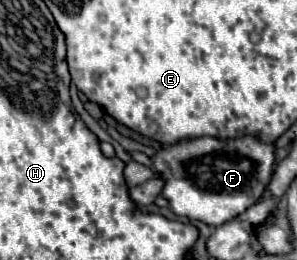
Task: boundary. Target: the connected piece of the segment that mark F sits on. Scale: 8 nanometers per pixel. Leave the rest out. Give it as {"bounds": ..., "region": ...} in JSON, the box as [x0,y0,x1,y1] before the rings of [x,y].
{"bounds":[153,137,275,227],"region":[[[199,137],[193,141],[181,141],[177,145],[163,147],[153,157],[153,163],[155,173],[161,173],[165,179],[163,197],[169,199],[175,215],[185,215],[191,221],[197,219],[219,227],[243,213],[261,197],[275,165],[273,149],[273,145],[265,145],[253,137]]]}

